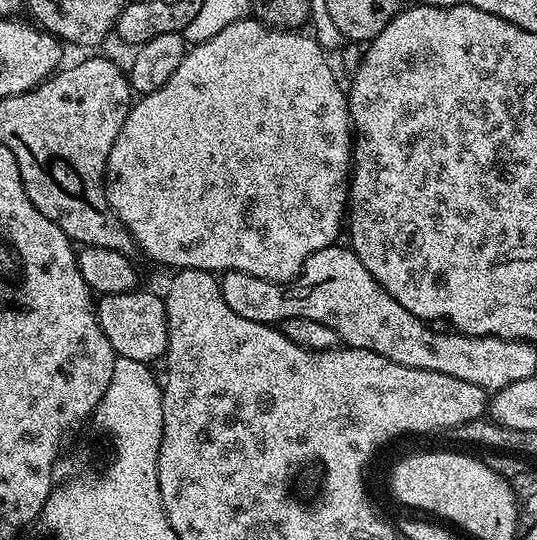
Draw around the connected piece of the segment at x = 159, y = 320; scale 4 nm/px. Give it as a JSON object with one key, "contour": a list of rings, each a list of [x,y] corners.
{"contour":[[[144,288],[130,290],[127,294],[104,294],[98,299],[97,313],[105,340],[115,349],[116,355],[148,364],[162,359],[169,344],[167,303],[162,297],[150,294]]]}

